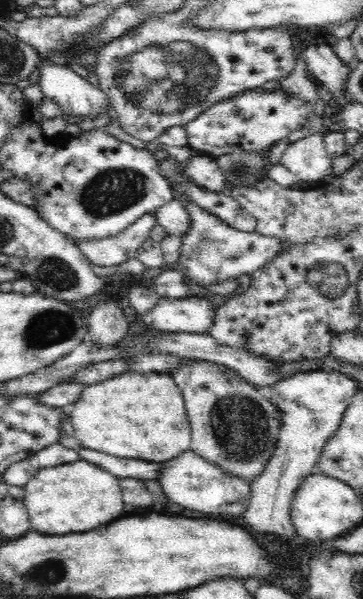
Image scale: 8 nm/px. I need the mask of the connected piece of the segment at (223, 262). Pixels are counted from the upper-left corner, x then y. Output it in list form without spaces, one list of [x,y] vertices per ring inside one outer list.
[[[167,156],[164,159],[157,159],[157,164],[159,172],[167,179],[169,187],[171,187],[172,198],[181,201],[189,213],[189,230],[181,237],[179,260],[177,260],[182,266],[181,275],[187,285],[189,283],[197,284],[209,289],[212,284],[237,279],[243,274],[251,276],[256,270],[263,268],[265,264],[271,263],[271,260],[279,252],[283,252],[283,245],[279,243],[279,239],[263,236],[255,231],[237,230],[214,214],[203,210],[192,200],[188,200],[188,196],[182,190],[182,178],[180,178],[181,175],[186,175],[186,163],[179,164],[173,157]]]

